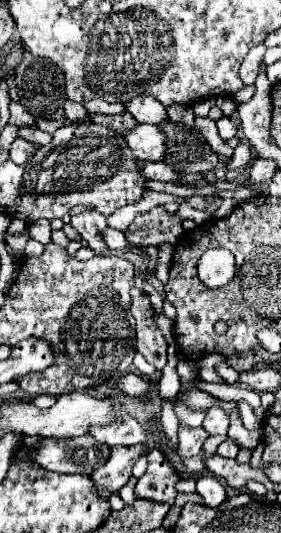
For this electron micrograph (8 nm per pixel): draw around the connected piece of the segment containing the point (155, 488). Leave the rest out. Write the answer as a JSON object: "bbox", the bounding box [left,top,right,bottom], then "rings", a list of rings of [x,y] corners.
{"bbox":[135,450,181,504],"rings":[[[151,450],[147,454],[147,460],[149,460],[149,468],[137,480],[135,496],[173,504],[177,498],[175,484],[181,480],[181,476],[177,474],[177,470],[173,468],[173,464],[169,462],[169,458],[163,450]]]}

